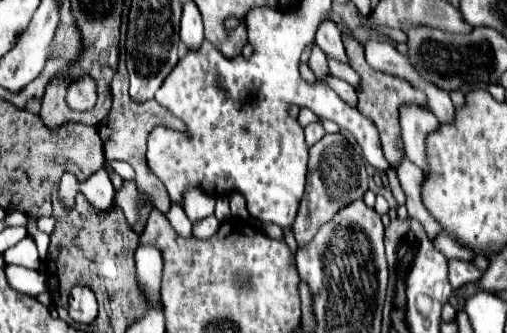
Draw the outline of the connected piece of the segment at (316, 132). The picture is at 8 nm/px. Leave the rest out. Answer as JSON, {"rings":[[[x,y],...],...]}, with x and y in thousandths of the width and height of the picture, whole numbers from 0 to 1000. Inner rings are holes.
{"rings":[[[609,369],[609,375],[602,381],[602,423],[606,423],[609,441],[621,435],[637,405],[641,405],[641,393],[637,393],[637,381],[633,381],[629,369]]]}

